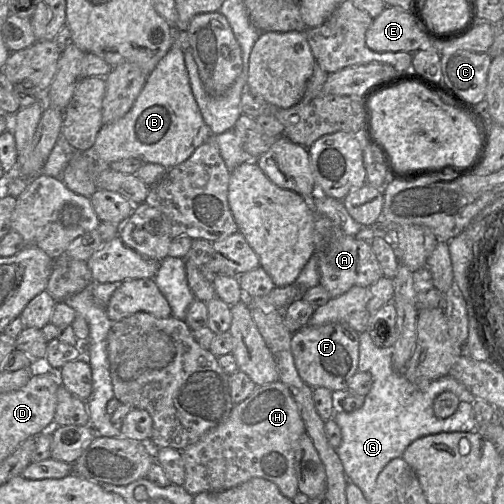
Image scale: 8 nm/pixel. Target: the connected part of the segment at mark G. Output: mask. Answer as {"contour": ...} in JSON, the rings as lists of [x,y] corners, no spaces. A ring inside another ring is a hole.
{"contour":[[[368,332],[359,333],[357,371],[371,374],[372,387],[359,409],[353,412],[337,409],[330,418],[341,430],[342,440],[336,448],[336,453],[343,465],[345,475],[350,482],[360,488],[368,502],[380,472],[391,460],[402,458],[405,449],[413,441],[431,434],[476,430],[473,413],[473,403],[476,398],[463,384],[448,374],[432,380],[426,387],[418,387],[409,382],[403,372],[398,372],[392,367],[392,352],[393,346],[377,347]],[[445,391],[454,393],[460,403],[454,414],[439,419],[434,415],[433,402]]]}

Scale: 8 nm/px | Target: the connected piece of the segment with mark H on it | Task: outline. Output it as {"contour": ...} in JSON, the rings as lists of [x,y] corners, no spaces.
{"contour":[[[279,380],[257,386],[247,399],[234,405],[224,423],[209,430],[197,442],[181,451],[185,467],[183,487],[189,494],[195,496],[202,492],[221,492],[257,477],[273,482],[283,496],[292,500],[299,492],[294,454],[296,444],[304,433],[306,433],[304,422],[289,389]]]}

